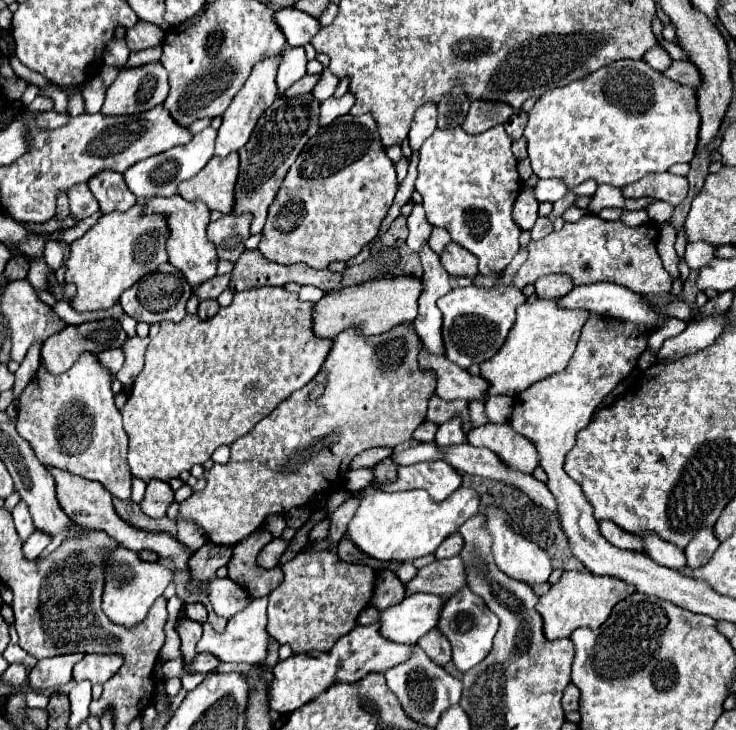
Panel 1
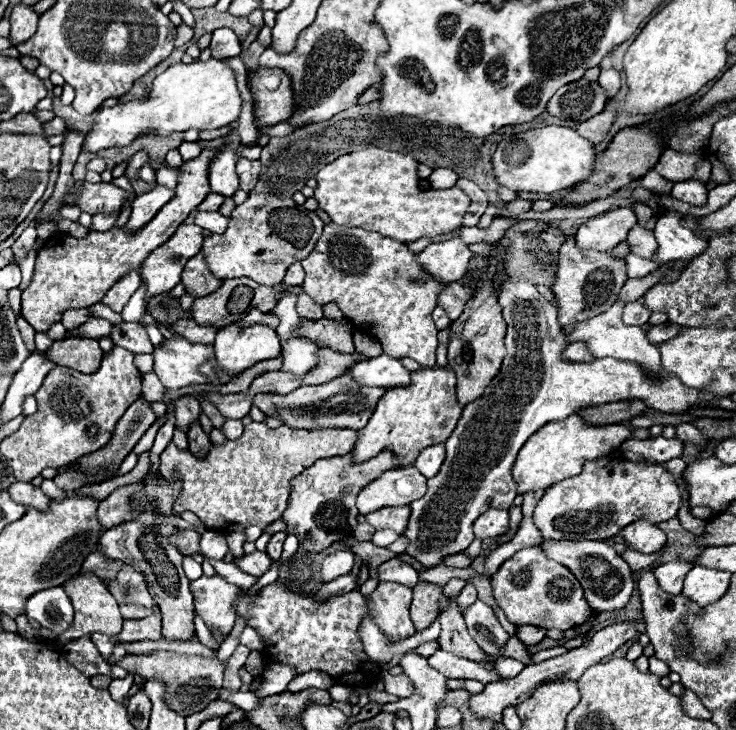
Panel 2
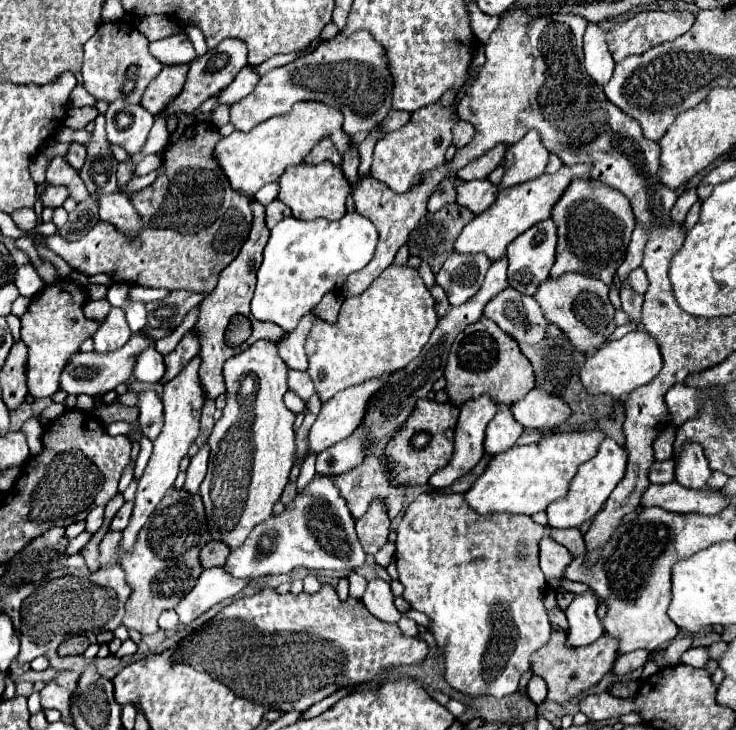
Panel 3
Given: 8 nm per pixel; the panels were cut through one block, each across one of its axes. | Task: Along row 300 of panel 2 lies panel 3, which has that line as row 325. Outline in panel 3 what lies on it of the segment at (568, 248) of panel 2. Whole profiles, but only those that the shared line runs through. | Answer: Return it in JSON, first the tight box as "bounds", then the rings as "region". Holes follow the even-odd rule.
{"bounds":[534,272,616,354],"region":[[[564,272],[558,278],[548,278],[538,286],[534,300],[542,306],[546,320],[556,324],[570,338],[570,342],[584,354],[588,350],[588,354],[598,350],[616,328],[612,320],[614,306],[608,300],[608,286],[592,276]]]}

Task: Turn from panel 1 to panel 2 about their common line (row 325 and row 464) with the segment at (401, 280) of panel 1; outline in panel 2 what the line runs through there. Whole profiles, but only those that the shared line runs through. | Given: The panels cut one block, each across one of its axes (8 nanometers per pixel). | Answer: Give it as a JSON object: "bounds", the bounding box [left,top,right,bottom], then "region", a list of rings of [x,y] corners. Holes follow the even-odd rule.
{"bounds":[284,450,396,552],"region":[[[382,450],[378,456],[374,456],[368,462],[354,464],[352,452],[344,456],[332,456],[316,460],[310,468],[306,468],[302,474],[292,480],[292,492],[288,500],[288,510],[284,512],[284,522],[288,532],[296,532],[300,538],[300,544],[308,552],[322,552],[332,542],[338,542],[346,536],[350,536],[358,524],[358,508],[356,508],[356,496],[364,488],[364,484],[370,484],[380,476],[380,472],[386,472],[388,468],[396,466],[396,454],[390,450]]]}

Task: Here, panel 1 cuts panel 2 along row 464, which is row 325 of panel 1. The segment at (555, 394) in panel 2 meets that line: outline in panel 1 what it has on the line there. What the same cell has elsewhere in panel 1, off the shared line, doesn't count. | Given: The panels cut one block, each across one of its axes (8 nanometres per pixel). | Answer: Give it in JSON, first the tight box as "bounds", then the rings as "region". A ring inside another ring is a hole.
{"bounds":[438,280,526,368],"region":[[[502,280],[492,288],[452,288],[446,296],[438,300],[438,308],[444,314],[442,322],[442,340],[448,360],[468,368],[470,364],[482,364],[492,358],[504,344],[510,328],[516,320],[516,308],[526,302],[526,296],[512,284]]]}

